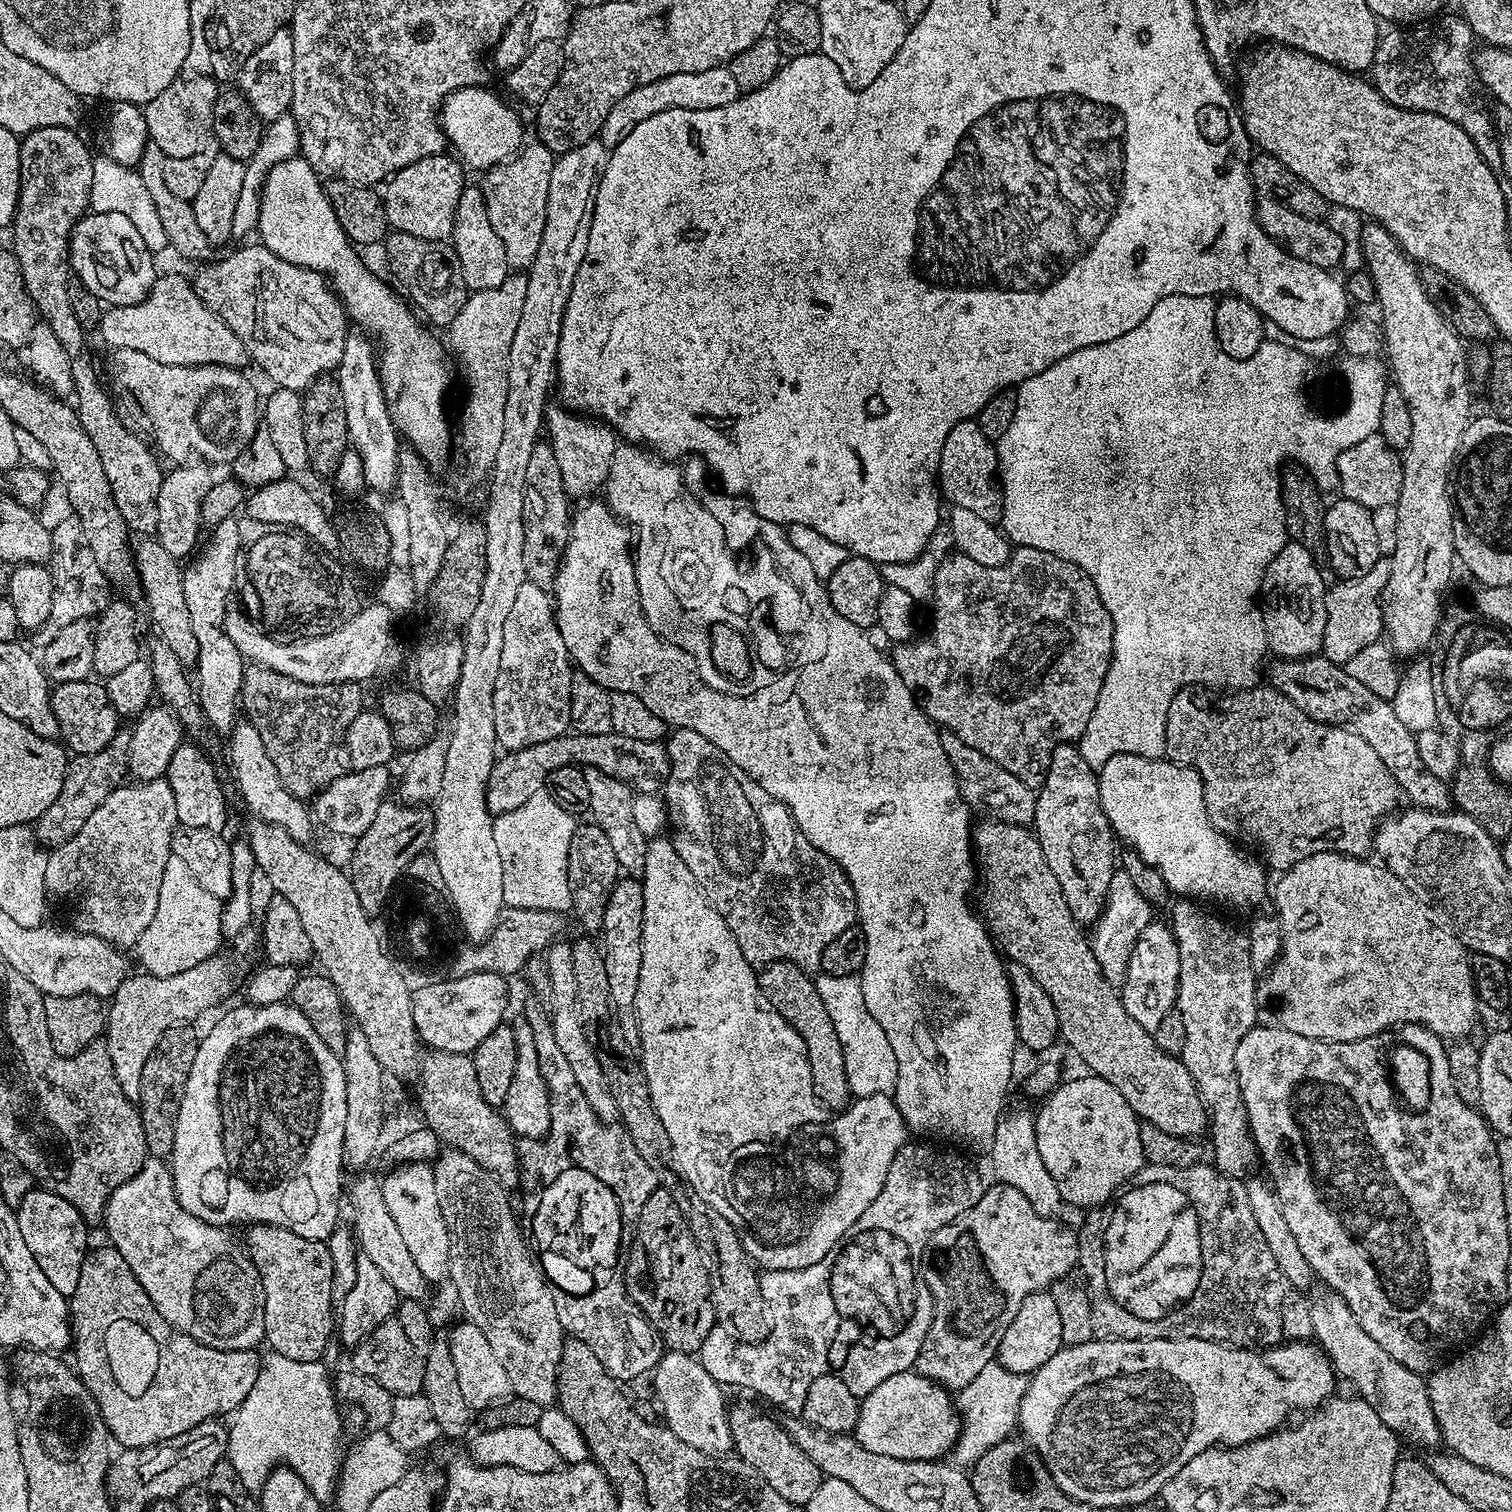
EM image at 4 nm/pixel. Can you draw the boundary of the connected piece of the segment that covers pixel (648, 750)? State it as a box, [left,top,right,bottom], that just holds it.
[486,731,670,817]

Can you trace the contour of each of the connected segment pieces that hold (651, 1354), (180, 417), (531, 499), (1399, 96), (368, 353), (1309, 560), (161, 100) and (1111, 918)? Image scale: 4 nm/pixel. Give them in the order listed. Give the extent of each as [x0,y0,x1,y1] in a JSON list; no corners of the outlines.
[[551,1282,664,1382],[112,350,262,465],[522,442,570,586],[1370,15,1502,169],[338,334,402,492],[1258,542,1326,660],[143,72,218,160],[1090,870,1154,986]]

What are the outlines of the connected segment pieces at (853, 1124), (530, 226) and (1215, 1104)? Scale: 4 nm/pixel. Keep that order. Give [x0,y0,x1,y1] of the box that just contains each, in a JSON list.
[[743,1092,909,1272],[478,142,556,270],[1170,898,1258,1177]]

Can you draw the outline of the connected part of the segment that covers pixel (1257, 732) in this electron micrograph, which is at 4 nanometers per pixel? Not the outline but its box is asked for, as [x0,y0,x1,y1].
[1164,686,1398,874]

